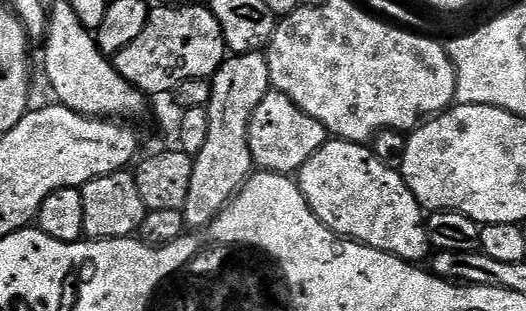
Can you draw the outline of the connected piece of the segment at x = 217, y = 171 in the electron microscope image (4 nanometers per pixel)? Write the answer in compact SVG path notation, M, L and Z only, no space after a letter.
M248 52L242 56L230 55L211 78L207 105L207 140L203 142L203 148L199 150L199 154L193 157L191 187L187 190L187 202L183 209L186 229L196 230L212 224L214 218L224 208L229 207L230 200L244 186L245 181L253 175L255 165L251 158L251 146L249 145L249 123L251 114L255 114L255 106L259 106L259 102L263 102L263 98L270 91L269 67L261 52Z

